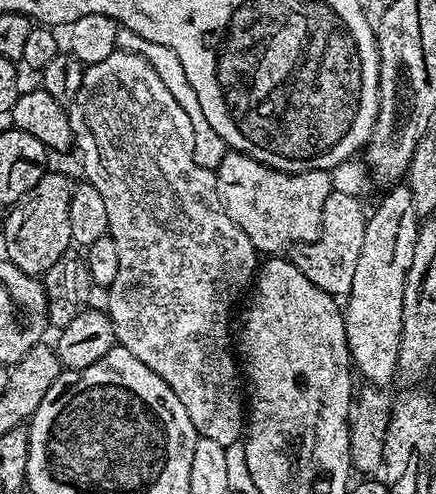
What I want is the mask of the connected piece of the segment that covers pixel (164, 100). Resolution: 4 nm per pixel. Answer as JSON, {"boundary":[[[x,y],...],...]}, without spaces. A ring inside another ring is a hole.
{"boundary":[[[117,50],[113,54],[109,54],[109,58],[105,58],[102,62],[88,64],[84,67],[83,85],[81,90],[77,90],[69,115],[74,147],[79,148],[79,156],[83,159],[83,172],[87,175],[84,176],[86,183],[96,187],[98,193],[101,194],[102,201],[105,202],[109,237],[117,246],[117,278],[114,278],[111,286],[106,289],[105,311],[113,322],[118,347],[129,350],[129,354],[133,354],[133,358],[141,358],[141,362],[145,362],[145,366],[149,366],[149,370],[153,370],[153,374],[160,376],[169,386],[169,390],[173,390],[173,394],[177,394],[177,398],[181,398],[181,406],[185,406],[185,411],[189,414],[189,422],[193,422],[193,426],[199,431],[199,435],[204,441],[212,440],[213,443],[219,444],[220,449],[240,443],[245,432],[245,392],[241,387],[241,368],[233,355],[232,345],[229,343],[229,333],[233,328],[233,313],[236,311],[241,297],[250,289],[255,279],[257,253],[253,242],[249,242],[249,238],[245,238],[241,226],[237,226],[237,222],[233,222],[233,218],[229,218],[219,193],[218,175],[212,169],[197,166],[197,158],[193,158],[193,122],[189,122],[189,114],[185,114],[185,110],[181,110],[177,98],[173,98],[173,94],[169,94],[165,82],[161,82],[157,70],[153,70],[153,66],[149,66],[149,62],[145,58],[132,52]]]}

